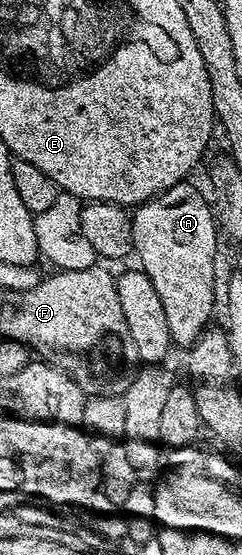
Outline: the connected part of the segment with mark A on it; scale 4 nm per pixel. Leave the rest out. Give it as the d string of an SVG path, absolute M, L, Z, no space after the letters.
M182 183L173 185L171 188L165 189L164 192L151 198L151 200L136 206L131 213L133 218L133 253L135 257L141 260L141 262L139 262L141 272L147 275L147 279L151 279L151 283L155 283L155 291L159 294L159 299L163 302L163 311L167 315L167 327L171 331L173 345L177 347L179 347L179 345L192 347L199 340L201 334L210 328L211 322L209 322L209 320L213 317L213 300L217 297L217 289L213 284L217 281L217 229L219 233L219 221L215 216L214 206L212 209L212 207L209 206L208 199L205 198L195 186L189 184L190 183Z

